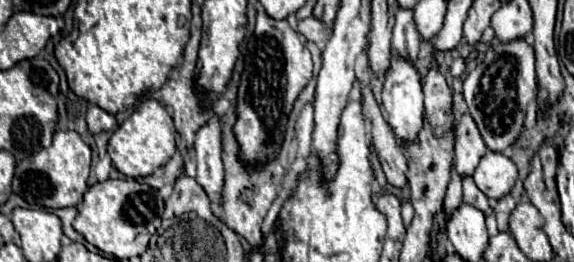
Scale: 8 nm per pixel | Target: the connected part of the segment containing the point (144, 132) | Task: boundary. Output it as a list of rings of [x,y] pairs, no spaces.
[[[146,99],[138,109],[114,131],[108,141],[108,155],[114,167],[126,177],[146,177],[154,169],[166,165],[166,161],[176,152],[176,129],[174,121],[166,107],[156,99]]]

